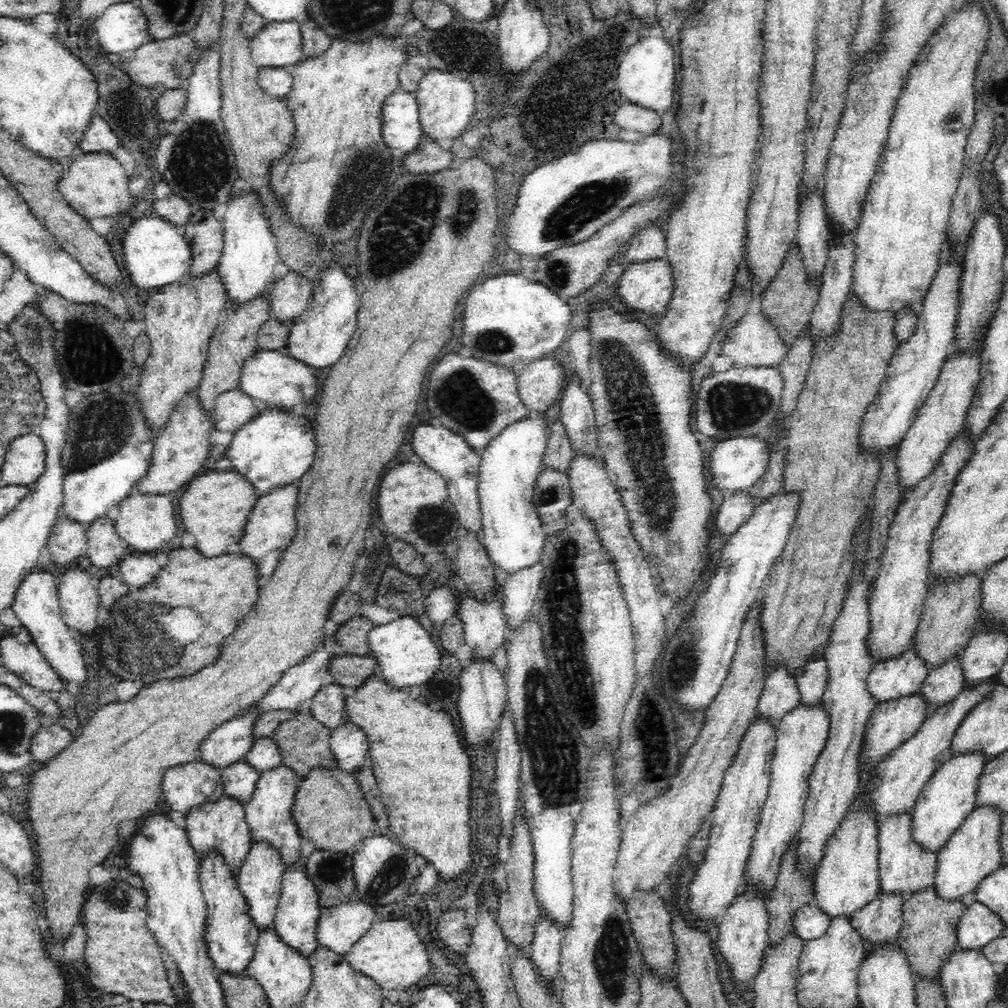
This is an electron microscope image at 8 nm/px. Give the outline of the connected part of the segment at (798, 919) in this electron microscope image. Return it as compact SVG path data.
M808 903L796 910L793 918L793 931L804 941L820 938L831 921L817 904Z

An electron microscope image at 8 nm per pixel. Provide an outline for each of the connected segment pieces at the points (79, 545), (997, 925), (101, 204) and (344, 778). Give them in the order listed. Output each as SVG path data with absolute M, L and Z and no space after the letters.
M59 509L54 526L47 541L51 562L68 568L79 556L84 556L87 548L87 528L69 518Z
M982 902L966 907L957 926L957 942L962 948L982 948L986 942L1001 935L1005 928L999 914Z
M107 152L83 153L74 156L69 171L59 182L59 191L64 200L84 218L108 218L134 210L136 196L130 192L130 177L124 168Z
M320 767L312 770L298 785L292 806L301 837L308 838L318 850L355 853L361 842L379 834L378 820L372 813L355 774L336 767Z

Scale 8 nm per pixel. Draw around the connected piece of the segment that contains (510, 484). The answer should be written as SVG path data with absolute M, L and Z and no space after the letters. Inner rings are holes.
M538 416L526 417L524 420L507 426L492 442L482 451L481 465L479 466L479 507L482 513L482 530L477 534L483 544L492 564L502 568L508 574L525 571L541 562L542 552L546 550L545 540L547 534L542 529L537 506L534 501L535 484L543 468L543 456L546 448L548 421Z

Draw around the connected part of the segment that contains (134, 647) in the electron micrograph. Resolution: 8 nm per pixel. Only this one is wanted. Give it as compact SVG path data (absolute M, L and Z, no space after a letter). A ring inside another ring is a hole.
M196 547L166 551L168 562L160 574L144 586L128 585L129 592L109 609L108 624L104 629L97 628L100 630L98 646L104 652L102 666L114 676L142 680L146 686L162 679L190 676L214 662L224 638L236 630L244 614L256 604L260 589L256 566L248 556L234 553L208 558ZM186 630L190 630L190 634L194 630L196 634L190 642L182 638Z

